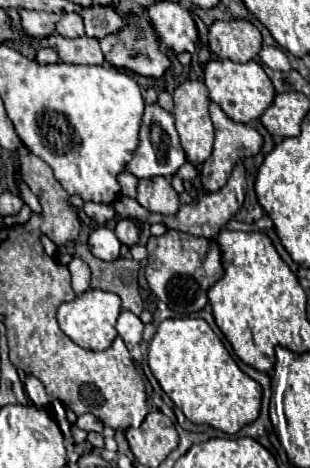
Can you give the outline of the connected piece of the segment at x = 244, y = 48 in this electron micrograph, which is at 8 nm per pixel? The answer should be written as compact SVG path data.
M218 20L210 26L208 42L210 50L220 58L244 64L258 56L262 46L262 34L248 20Z

